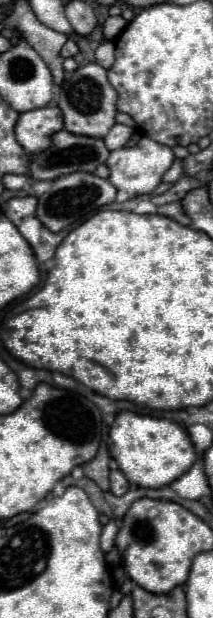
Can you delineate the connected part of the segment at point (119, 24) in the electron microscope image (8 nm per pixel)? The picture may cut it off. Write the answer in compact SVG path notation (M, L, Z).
M110 16L106 22L104 22L104 36L108 40L114 40L126 26L126 20L122 16Z

